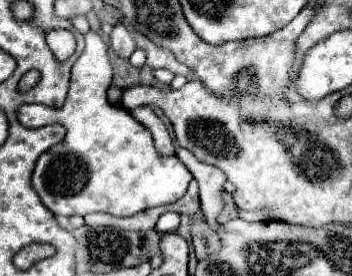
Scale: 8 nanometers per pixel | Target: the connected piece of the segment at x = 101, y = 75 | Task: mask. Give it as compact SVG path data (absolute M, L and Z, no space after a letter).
M95 31L85 33L85 48L81 57L75 61L71 71L71 87L63 107L49 105L23 105L19 109L19 121L27 128L39 128L49 123L61 123L67 129L63 143L45 151L33 171L33 187L41 197L43 205L57 217L69 215L89 215L89 213L109 213L115 217L129 217L139 211L175 203L187 191L189 181L193 179L187 167L179 157L159 157L151 139L151 133L131 117L123 107L111 105L107 101L107 89L111 87L111 63L107 55L107 45Z

